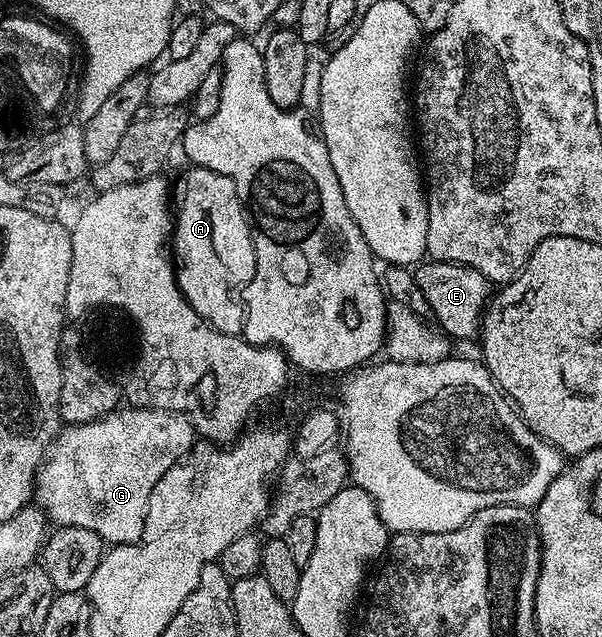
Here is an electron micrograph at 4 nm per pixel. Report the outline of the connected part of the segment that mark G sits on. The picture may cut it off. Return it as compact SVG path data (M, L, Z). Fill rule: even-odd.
M127 405L117 413L111 413L91 423L63 426L55 435L49 452L38 469L32 495L51 524L92 529L92 533L99 535L106 545L137 543L144 533L145 511L148 509L153 486L164 473L178 465L183 457L191 454L195 443L194 426L179 411L159 411L145 405Z

